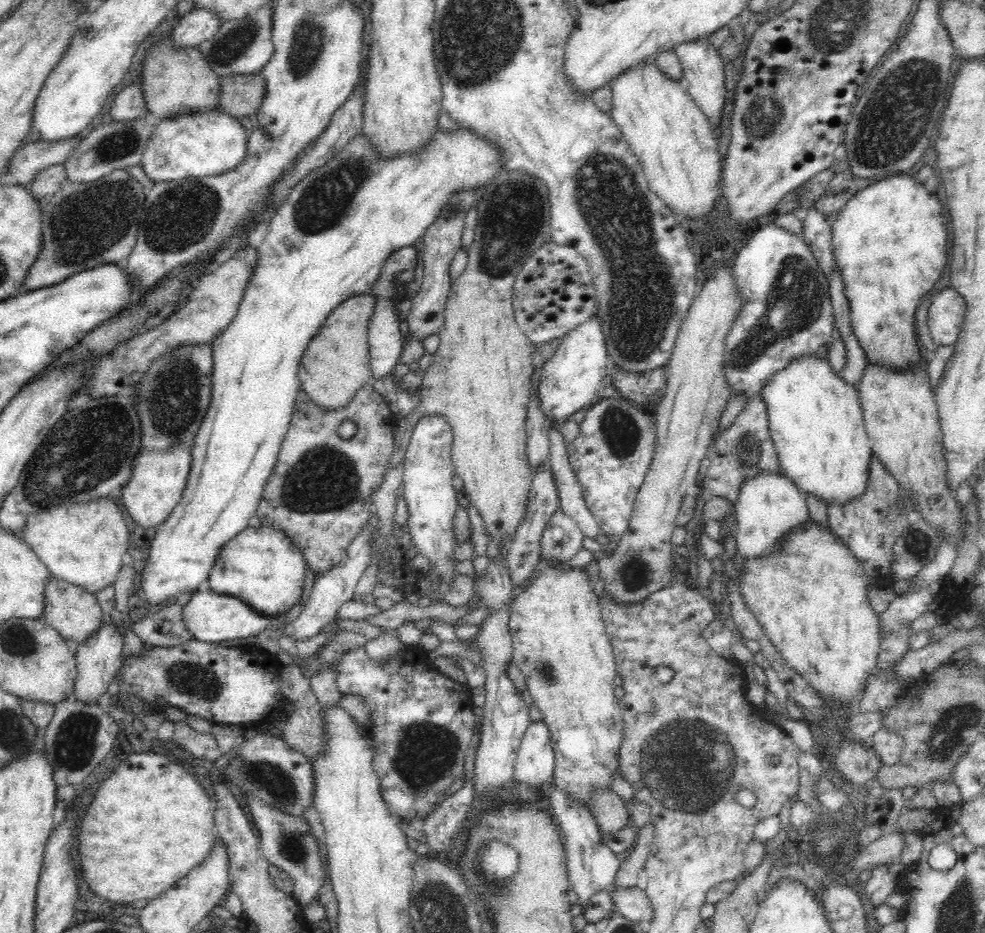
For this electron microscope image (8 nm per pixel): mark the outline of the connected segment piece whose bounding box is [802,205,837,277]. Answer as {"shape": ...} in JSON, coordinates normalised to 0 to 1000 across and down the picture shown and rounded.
{"shape":[[[827,221],[820,222],[818,234],[814,237],[814,254],[820,260],[832,287],[841,297],[847,283],[850,283],[845,257],[844,236],[839,234]]]}

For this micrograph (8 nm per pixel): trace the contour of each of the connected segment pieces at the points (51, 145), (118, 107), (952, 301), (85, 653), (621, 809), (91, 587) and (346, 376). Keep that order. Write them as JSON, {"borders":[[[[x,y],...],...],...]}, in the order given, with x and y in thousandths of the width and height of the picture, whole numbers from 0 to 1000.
{"borders":[[[[80,144],[73,146],[73,148],[65,148],[65,150],[45,150],[29,151],[24,153],[13,166],[8,178],[9,185],[18,193],[18,197],[27,199],[30,193],[41,184],[51,178],[65,176],[69,171],[69,167],[73,167],[73,162],[80,155],[83,148],[77,147]]],[[[143,85],[126,92],[122,99],[113,104],[113,109],[112,128],[115,129],[134,129],[150,122]]],[[[958,309],[946,318],[941,348],[951,371],[969,369],[977,354],[981,325],[969,309]]],[[[104,670],[92,683],[93,684],[89,684],[85,690],[81,690],[81,692],[76,692],[76,695],[74,695],[78,716],[78,726],[76,727],[74,745],[76,750],[79,751],[79,753],[83,753],[83,756],[101,755],[102,747],[105,744],[108,744],[110,734],[117,728],[118,720],[120,720],[120,717],[122,717],[125,712],[122,704],[125,701],[126,686],[124,680],[121,676],[118,676],[117,672],[114,672],[114,670]]],[[[621,846],[603,848],[600,855],[600,870],[611,892],[627,892],[641,884],[640,866]]],[[[114,534],[55,542],[41,551],[30,550],[20,576],[47,606],[51,617],[97,638],[116,626],[129,597],[131,572],[124,548]]],[[[376,313],[346,324],[337,331],[331,345],[309,376],[303,399],[306,418],[315,431],[331,442],[349,439],[361,427],[361,420],[378,409],[374,346],[381,324],[382,320]]]]}

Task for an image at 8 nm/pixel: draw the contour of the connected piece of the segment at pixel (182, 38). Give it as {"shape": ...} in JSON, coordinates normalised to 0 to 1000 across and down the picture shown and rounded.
{"shape":[[[197,9],[182,23],[171,40],[179,53],[200,50],[204,45],[215,41],[215,36],[219,36],[224,28],[219,15],[205,9]]]}

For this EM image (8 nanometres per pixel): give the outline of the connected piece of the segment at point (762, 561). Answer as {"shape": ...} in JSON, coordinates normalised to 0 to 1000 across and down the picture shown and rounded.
{"shape":[[[822,553],[816,557],[816,562],[808,564],[804,570],[796,572],[790,587],[784,589],[780,594],[772,594],[765,598],[755,600],[753,606],[753,614],[749,621],[749,630],[751,639],[755,642],[759,654],[769,662],[772,671],[777,675],[780,685],[784,687],[786,693],[797,705],[797,708],[812,723],[820,733],[827,737],[839,750],[850,750],[850,752],[867,751],[870,755],[875,742],[878,740],[880,730],[885,722],[885,716],[890,716],[890,701],[892,700],[893,683],[893,666],[891,666],[891,657],[883,650],[882,631],[877,610],[873,601],[865,594],[861,584],[853,579],[841,564],[835,564],[831,559],[824,557]]]}

